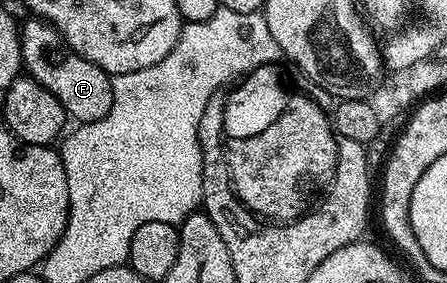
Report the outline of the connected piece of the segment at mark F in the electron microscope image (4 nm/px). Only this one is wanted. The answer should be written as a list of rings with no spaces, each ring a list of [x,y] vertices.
[[[31,17],[28,18],[28,23],[25,22],[21,27],[21,38],[23,40],[23,65],[26,74],[37,80],[41,85],[45,85],[45,89],[49,89],[49,93],[53,93],[53,97],[57,97],[57,101],[61,101],[61,105],[67,111],[68,116],[72,120],[76,119],[74,122],[76,124],[82,125],[84,123],[92,123],[93,121],[101,121],[101,117],[105,117],[109,113],[109,105],[113,105],[113,85],[111,84],[112,76],[108,75],[105,69],[101,69],[97,65],[93,65],[93,61],[85,61],[85,57],[81,57],[76,51],[72,51],[70,47],[67,46],[67,42],[63,40],[63,36],[60,35],[55,24],[47,22],[46,19],[42,17]]]

